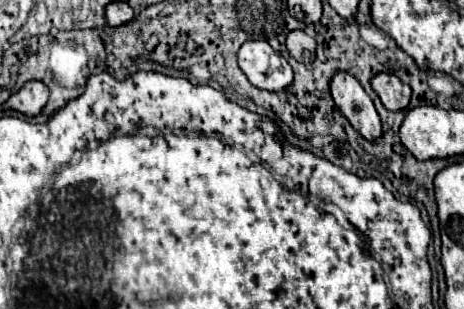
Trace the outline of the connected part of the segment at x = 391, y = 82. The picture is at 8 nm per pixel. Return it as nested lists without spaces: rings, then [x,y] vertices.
[[[379,73],[377,77],[373,77],[373,89],[379,95],[385,109],[389,109],[389,111],[407,109],[409,99],[411,99],[411,87],[405,85],[395,75]]]

